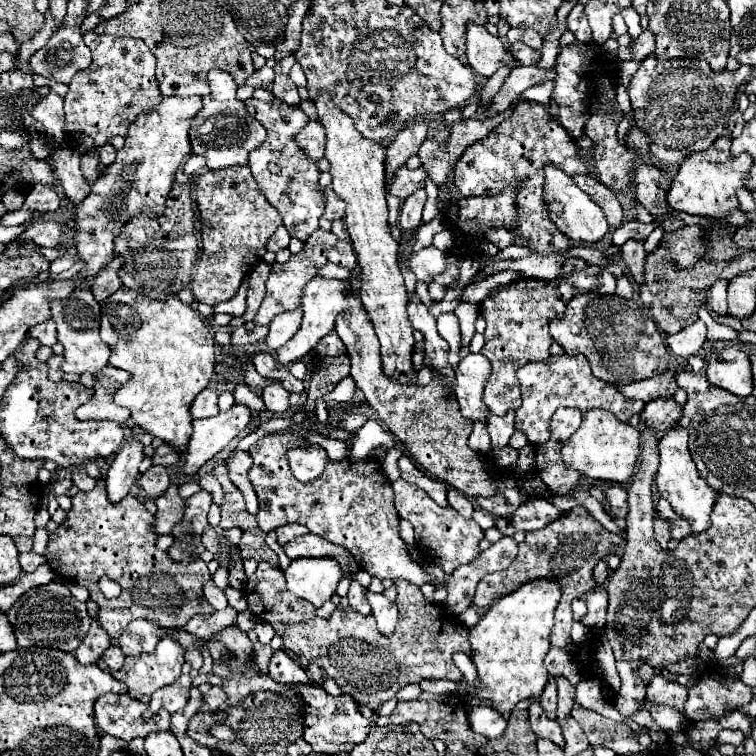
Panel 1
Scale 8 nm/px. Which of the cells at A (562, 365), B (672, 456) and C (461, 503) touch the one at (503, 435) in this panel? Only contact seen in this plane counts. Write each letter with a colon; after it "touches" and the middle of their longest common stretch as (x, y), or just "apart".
A: touches (514, 420)
B: apart
C: apart

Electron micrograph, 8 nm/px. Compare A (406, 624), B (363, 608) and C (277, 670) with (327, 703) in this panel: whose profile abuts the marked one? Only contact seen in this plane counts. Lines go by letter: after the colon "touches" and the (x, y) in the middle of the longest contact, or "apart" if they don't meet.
A: touches (351, 696)
B: apart
C: touches (301, 684)

